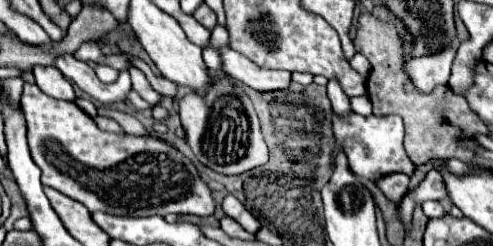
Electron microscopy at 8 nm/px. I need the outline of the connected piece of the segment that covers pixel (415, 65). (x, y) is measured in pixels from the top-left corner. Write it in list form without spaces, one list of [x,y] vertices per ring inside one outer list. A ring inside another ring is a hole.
[[[455,40],[451,48],[443,50],[441,54],[407,60],[403,64],[403,70],[419,92],[429,94],[437,86],[447,86],[449,74],[451,74],[451,62],[455,58],[457,48],[459,48],[459,40]]]

